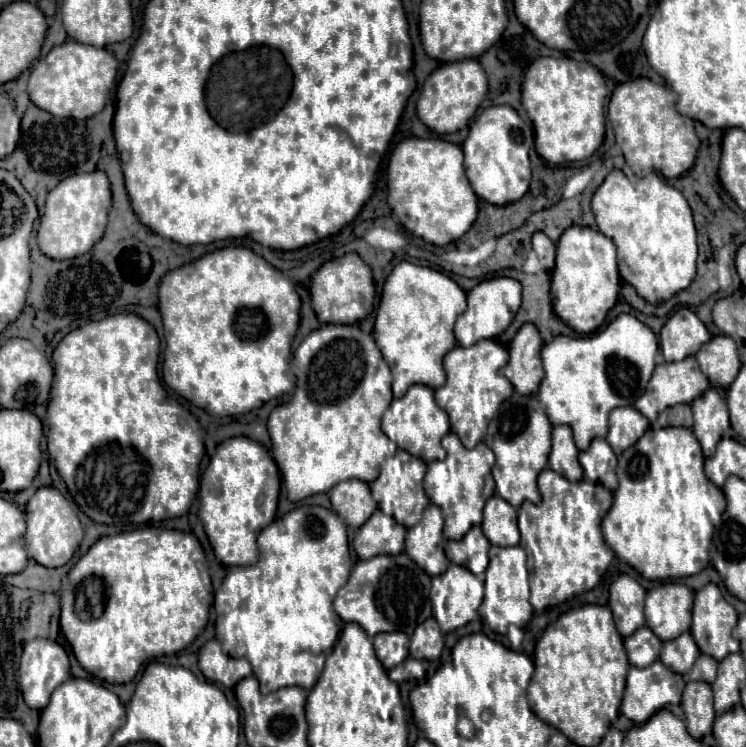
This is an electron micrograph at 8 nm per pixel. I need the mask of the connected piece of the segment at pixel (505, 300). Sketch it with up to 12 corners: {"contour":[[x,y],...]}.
{"contour":[[482,280],[454,326],[458,344],[502,334],[520,308],[518,280]]}

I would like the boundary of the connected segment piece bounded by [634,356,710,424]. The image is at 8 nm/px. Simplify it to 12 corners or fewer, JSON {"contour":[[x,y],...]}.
{"contour":[[694,356],[654,368],[634,402],[654,424],[662,410],[708,390]]}

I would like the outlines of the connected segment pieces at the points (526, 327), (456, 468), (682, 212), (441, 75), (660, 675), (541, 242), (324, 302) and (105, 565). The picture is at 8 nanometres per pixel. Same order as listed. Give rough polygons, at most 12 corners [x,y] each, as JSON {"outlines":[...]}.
{"outlines":[[[522,324],[510,342],[504,374],[522,396],[544,378],[544,342],[538,328]],[[442,438],[424,490],[444,510],[444,536],[482,522],[494,494],[494,454]],[[656,172],[594,192],[620,276],[660,304],[690,286],[692,210]],[[478,60],[442,64],[418,118],[438,134],[468,126],[488,92]],[[660,660],[632,666],[622,714],[646,722],[680,704],[686,680]],[[536,232],[532,248],[542,268],[552,270],[556,244],[544,232]],[[358,254],[320,266],[310,298],[320,322],[356,324],[374,302]],[[194,534],[102,536],[62,580],[80,666],[126,684],[206,626]]]}

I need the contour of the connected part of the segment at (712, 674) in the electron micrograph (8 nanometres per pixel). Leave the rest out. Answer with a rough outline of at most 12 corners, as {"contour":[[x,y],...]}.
{"contour":[[700,654],[688,672],[690,680],[708,684],[716,678],[718,662]]}

